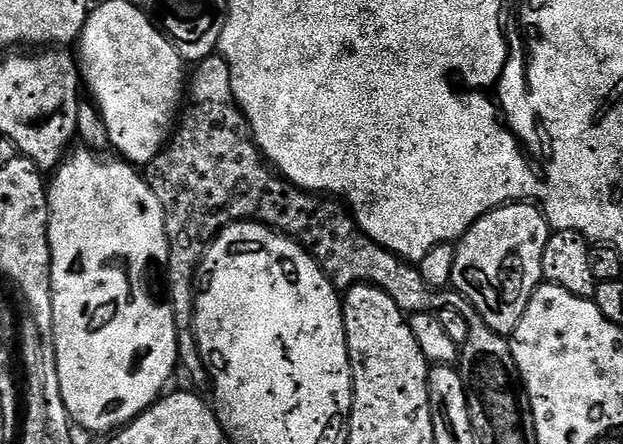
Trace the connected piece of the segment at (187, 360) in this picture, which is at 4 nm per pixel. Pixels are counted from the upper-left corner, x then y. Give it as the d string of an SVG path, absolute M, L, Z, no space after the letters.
M213 56L211 58L204 58L195 67L196 70L191 71L190 85L186 90L186 101L182 106L182 113L178 118L178 125L163 152L161 152L154 161L148 163L146 167L146 181L152 186L154 196L158 196L158 204L162 204L162 212L166 216L166 232L168 233L168 264L166 267L166 293L169 302L172 303L172 311L176 317L176 341L179 344L179 356L181 367L185 368L187 374L190 376L193 386L197 391L207 391L211 385L211 378L208 375L208 368L201 358L200 347L196 345L196 335L194 333L194 315L196 312L196 303L194 301L194 283L198 278L198 271L200 269L200 261L204 258L204 253L207 252L208 246L214 241L219 234L225 230L226 227L232 225L233 222L262 222L266 226L272 227L273 230L293 238L295 242L300 243L313 258L319 262L320 266L324 269L324 275L332 282L337 291L347 292L352 286L377 286L379 290L385 290L386 293L392 297L398 304L398 308L404 311L405 315L411 316L414 314L432 314L432 294L434 294L433 287L426 284L426 280L422 280L419 269L413 263L402 260L399 254L392 253L391 249L386 246L379 246L373 238L369 236L365 230L360 228L356 223L356 219L352 217L351 213L335 197L321 196L316 192L309 192L300 190L298 187L293 186L287 178L281 176L269 163L266 161L260 149L257 148L255 140L252 139L252 129L248 127L248 121L245 120L243 112L240 110L240 105L236 103L236 97L232 91L232 70L228 67L228 61L223 56Z

